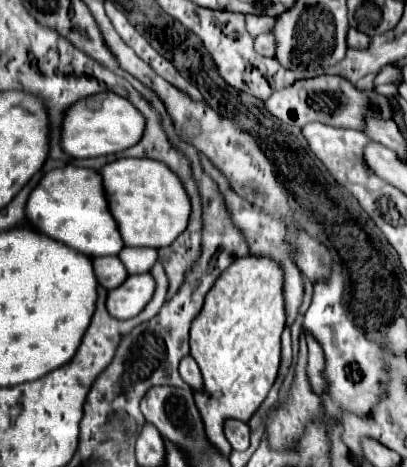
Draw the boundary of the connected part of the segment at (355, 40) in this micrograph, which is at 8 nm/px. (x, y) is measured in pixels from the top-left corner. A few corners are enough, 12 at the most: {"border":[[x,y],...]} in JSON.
{"border":[[348,30],[352,48],[366,48],[368,36],[356,30]]}

